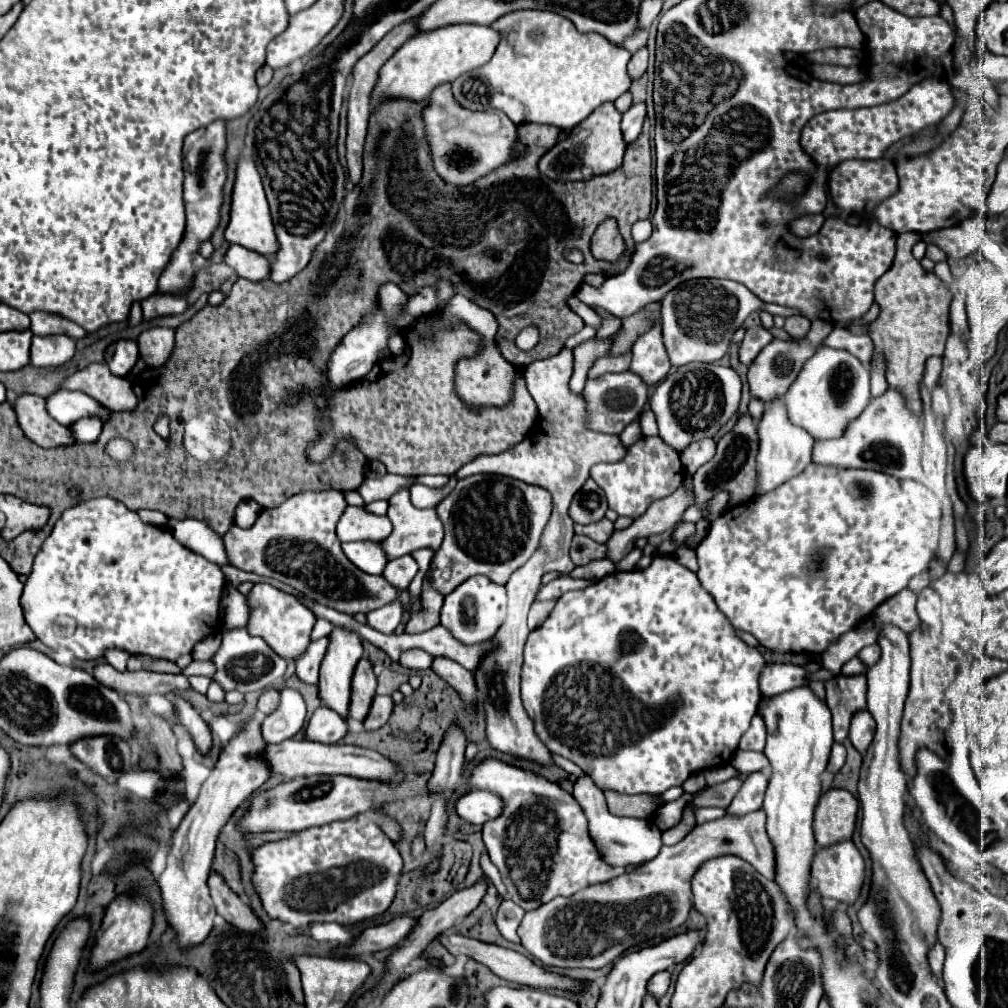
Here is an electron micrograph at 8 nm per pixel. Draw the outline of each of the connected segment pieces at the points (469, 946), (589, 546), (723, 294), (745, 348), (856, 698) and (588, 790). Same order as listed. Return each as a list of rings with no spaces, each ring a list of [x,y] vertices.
[[[453,932],[451,936],[441,936],[439,938],[443,942],[443,946],[447,946],[447,950],[455,956],[463,954],[463,956],[469,956],[473,958],[475,962],[481,962],[485,964],[493,974],[497,974],[499,978],[507,980],[507,982],[513,982],[513,984],[519,984],[519,986],[531,986],[531,988],[559,988],[559,990],[573,990],[577,992],[581,988],[581,982],[575,982],[567,976],[559,976],[559,974],[553,974],[553,972],[547,972],[543,966],[535,964],[531,958],[519,954],[519,952],[513,952],[513,950],[507,950],[507,948],[501,948],[501,946],[495,946],[495,944],[485,944],[485,942],[479,942],[479,940],[473,940],[473,938],[467,938],[467,936],[461,936],[457,932]]]
[[[573,536],[571,542],[571,560],[575,562],[575,566],[585,566],[593,560],[601,560],[607,558],[607,548],[605,544],[599,544],[595,540],[591,540],[589,536]]]
[[[693,280],[683,282],[673,288],[661,306],[661,328],[663,328],[663,344],[667,348],[667,356],[671,366],[683,366],[689,362],[717,362],[727,354],[731,336],[737,328],[743,326],[745,318],[757,308],[767,310],[773,316],[801,316],[787,306],[765,304],[761,302],[747,286],[733,280]]]
[[[755,324],[751,328],[747,328],[745,338],[739,346],[739,358],[743,364],[751,364],[755,360],[755,356],[771,342],[771,334],[769,330],[765,330],[761,324]]]
[[[837,676],[825,682],[827,708],[833,716],[835,742],[843,742],[849,734],[851,718],[859,710],[867,710],[865,676]]]
[[[587,774],[583,778],[577,778],[573,796],[587,816],[589,836],[595,842],[595,848],[601,854],[603,862],[607,862],[609,866],[615,866],[615,868],[627,868],[627,866],[645,864],[659,854],[659,850],[663,846],[661,844],[661,830],[651,820],[613,816],[607,808],[603,792],[595,786],[595,782]]]

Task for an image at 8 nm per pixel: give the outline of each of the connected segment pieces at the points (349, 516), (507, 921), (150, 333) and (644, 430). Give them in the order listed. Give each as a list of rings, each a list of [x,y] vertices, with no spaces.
[[[347,506],[339,524],[337,536],[341,542],[357,542],[357,540],[375,540],[383,542],[391,534],[391,522],[387,516],[375,516],[365,512],[365,508]]]
[[[503,900],[503,902],[501,902],[495,922],[497,922],[497,928],[499,928],[499,932],[503,934],[505,940],[515,942],[515,944],[519,942],[517,928],[519,928],[523,916],[525,916],[525,910],[519,908],[517,904],[513,904],[511,900]]]
[[[151,328],[141,332],[137,344],[139,344],[139,354],[143,362],[149,368],[161,368],[173,352],[175,346],[175,332],[169,328]]]
[[[645,410],[639,418],[639,424],[641,424],[641,434],[643,436],[657,436],[657,422],[655,422],[655,416],[651,410]]]

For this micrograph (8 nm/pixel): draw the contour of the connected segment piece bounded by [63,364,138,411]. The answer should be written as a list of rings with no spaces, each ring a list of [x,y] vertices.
[[[89,364],[85,370],[69,376],[63,388],[81,390],[112,411],[133,411],[138,404],[133,384],[131,383],[131,391],[127,391],[128,380],[109,374],[105,364]]]

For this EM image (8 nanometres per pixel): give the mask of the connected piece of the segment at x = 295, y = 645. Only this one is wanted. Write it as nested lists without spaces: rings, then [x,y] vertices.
[[[255,584],[247,594],[247,604],[251,604],[251,620],[247,622],[247,630],[251,636],[259,636],[267,640],[267,644],[283,658],[297,658],[309,646],[309,636],[315,626],[315,616],[309,608],[305,608],[295,596],[281,592],[271,584]]]

